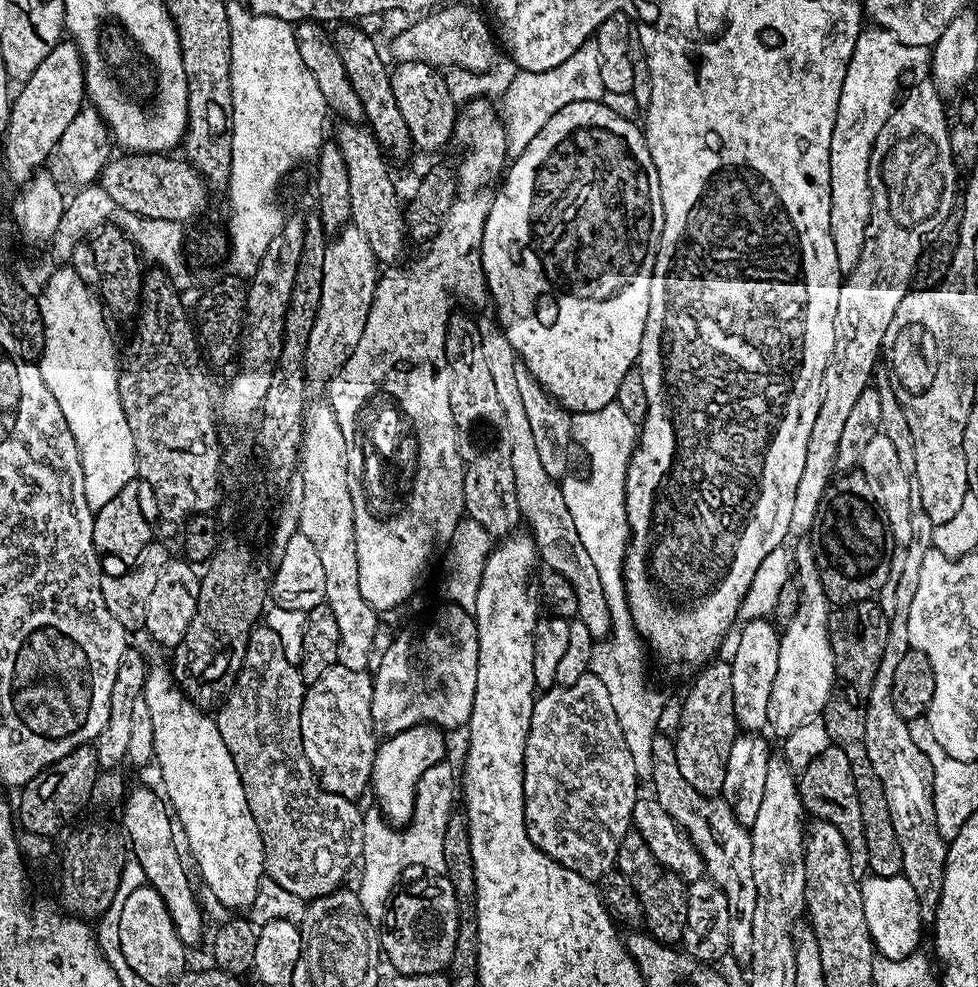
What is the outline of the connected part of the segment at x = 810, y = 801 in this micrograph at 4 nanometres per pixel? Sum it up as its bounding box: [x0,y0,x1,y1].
[798,746,868,878]

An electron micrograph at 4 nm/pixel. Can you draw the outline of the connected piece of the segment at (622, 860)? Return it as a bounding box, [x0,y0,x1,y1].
[615,830,688,946]

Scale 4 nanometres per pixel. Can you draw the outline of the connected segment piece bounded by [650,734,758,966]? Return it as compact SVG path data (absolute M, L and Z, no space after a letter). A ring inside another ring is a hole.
M664 734L654 738L654 770L650 783L654 799L666 810L681 832L696 845L704 859L704 871L707 879L713 880L726 894L726 903L730 905L730 953L744 966L751 965L754 950L754 906L758 903L758 886L754 886L754 862L752 861L752 834L745 825L738 822L731 804L722 798L703 796L678 770L676 746Z

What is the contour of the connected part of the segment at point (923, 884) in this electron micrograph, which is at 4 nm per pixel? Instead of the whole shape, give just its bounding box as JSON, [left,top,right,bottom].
[866,728,948,921]

